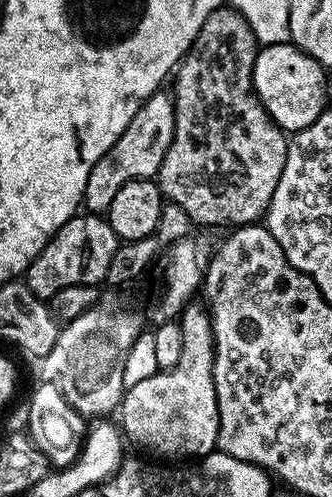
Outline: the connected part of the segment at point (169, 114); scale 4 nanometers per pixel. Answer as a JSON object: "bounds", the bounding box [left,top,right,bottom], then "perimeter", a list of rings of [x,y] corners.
{"bounds":[83,90,175,213],"perimeter":[[[164,90],[157,91],[145,104],[131,117],[131,123],[113,145],[107,149],[99,161],[95,161],[95,169],[91,169],[91,177],[87,177],[87,189],[83,200],[83,207],[89,213],[108,212],[115,193],[127,185],[132,179],[153,179],[163,165],[163,157],[173,140],[175,133],[175,109],[173,108],[172,94]]]}

